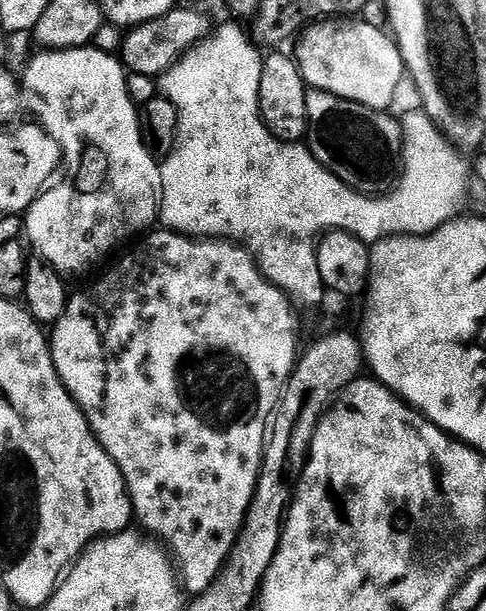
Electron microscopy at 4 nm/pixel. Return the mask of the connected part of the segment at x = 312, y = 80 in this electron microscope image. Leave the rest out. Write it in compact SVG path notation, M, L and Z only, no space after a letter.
M348 20L345 26L332 30L332 22L312 24L299 35L294 57L300 65L305 83L314 90L329 90L334 96L387 111L396 98L400 81L406 78L406 67L395 41L383 29L361 20Z

